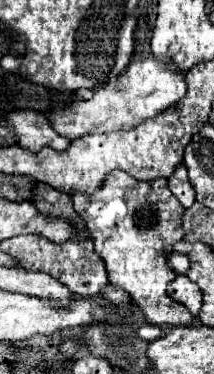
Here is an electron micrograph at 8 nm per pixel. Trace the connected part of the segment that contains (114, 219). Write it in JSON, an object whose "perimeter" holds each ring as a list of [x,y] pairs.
{"perimeter":[[[114,170],[94,194],[74,194],[72,200],[74,212],[86,222],[86,228],[94,238],[94,248],[106,264],[110,284],[124,288],[150,324],[192,324],[190,312],[166,296],[168,284],[176,278],[174,270],[168,266],[166,254],[172,250],[172,244],[184,237],[184,208],[170,192],[168,180],[156,178],[152,182],[140,182],[122,170]]]}

